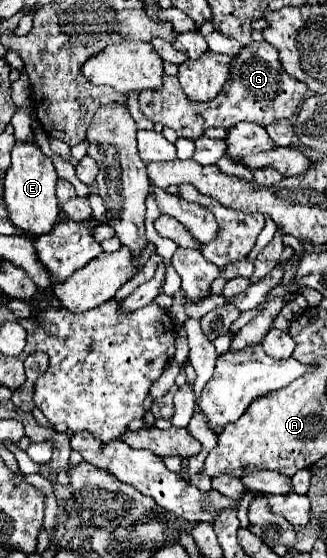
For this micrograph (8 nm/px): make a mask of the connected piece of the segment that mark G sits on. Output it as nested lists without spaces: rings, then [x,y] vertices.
[[[266,40],[252,42],[240,50],[232,58],[232,76],[228,78],[228,84],[224,84],[224,90],[220,96],[216,96],[210,102],[196,104],[192,100],[186,100],[184,90],[178,84],[176,76],[164,76],[164,88],[158,88],[156,92],[142,92],[140,94],[140,110],[146,118],[152,122],[160,122],[162,126],[170,126],[176,130],[178,136],[196,140],[204,134],[206,128],[230,128],[242,120],[256,122],[262,128],[268,124],[274,124],[282,118],[292,118],[296,114],[294,108],[298,108],[306,96],[306,84],[300,80],[294,80],[288,76],[278,60],[278,52],[268,44]]]

